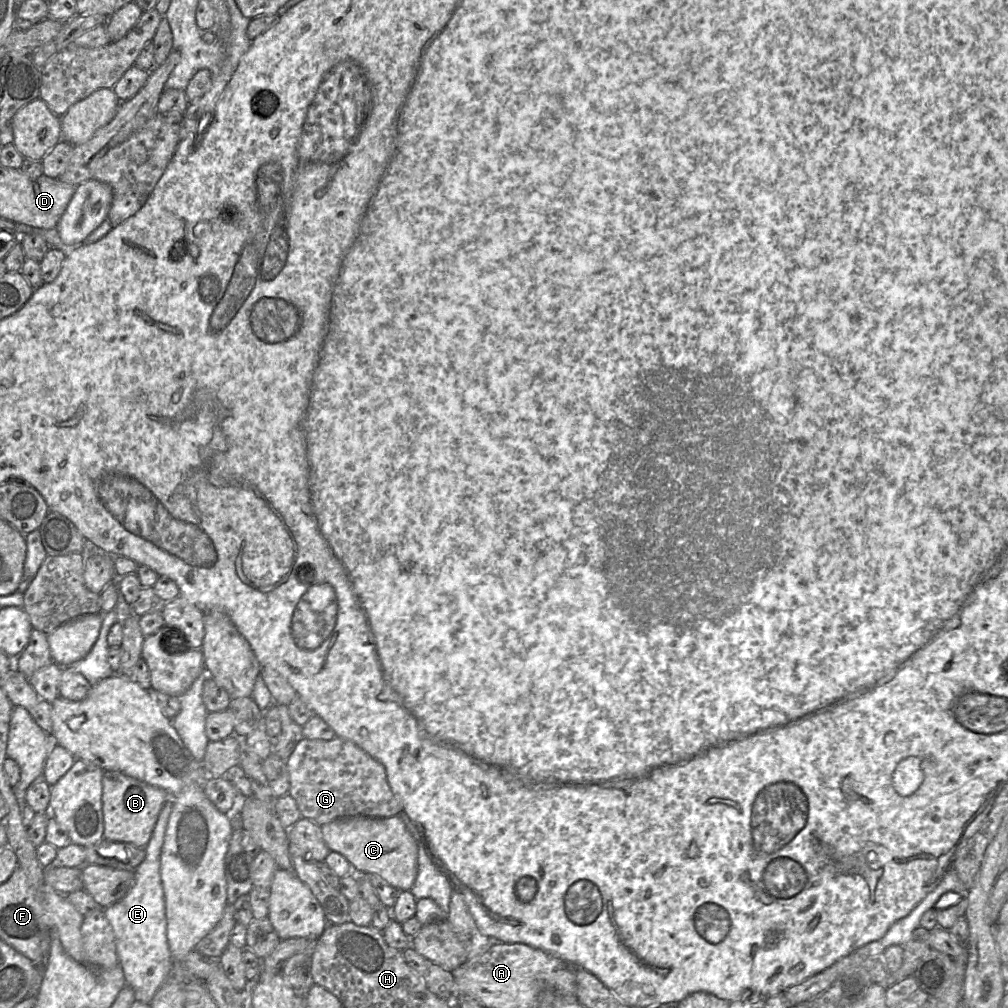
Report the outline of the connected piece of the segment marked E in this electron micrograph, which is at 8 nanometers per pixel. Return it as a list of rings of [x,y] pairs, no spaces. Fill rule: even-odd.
[[[173,799],[166,801],[158,816],[152,836],[144,848],[145,859],[134,870],[135,883],[120,901],[104,908],[115,937],[116,953],[126,984],[135,994],[135,1001],[150,1004],[155,993],[170,977],[173,965],[168,941],[165,897],[160,876],[162,846]]]

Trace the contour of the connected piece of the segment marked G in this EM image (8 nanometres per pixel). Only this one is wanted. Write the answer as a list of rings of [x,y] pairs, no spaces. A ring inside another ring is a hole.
[[[303,738],[286,760],[289,795],[296,801],[303,818],[322,827],[336,819],[364,816],[386,818],[403,812],[393,793],[385,767],[349,740]]]

